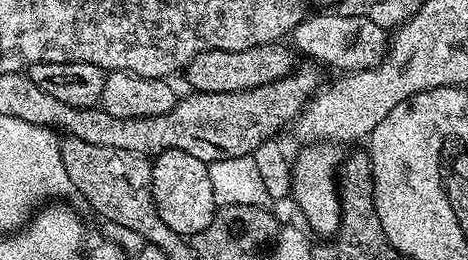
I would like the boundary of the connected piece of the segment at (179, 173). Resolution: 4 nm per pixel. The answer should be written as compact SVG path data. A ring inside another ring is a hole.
M178 149L157 154L152 158L152 163L151 183L159 219L163 219L163 223L167 223L167 227L171 227L171 231L175 231L180 237L191 239L199 231L203 231L207 223L211 223L219 208L215 191L211 191L208 164L195 159L195 155L187 155L187 151Z

